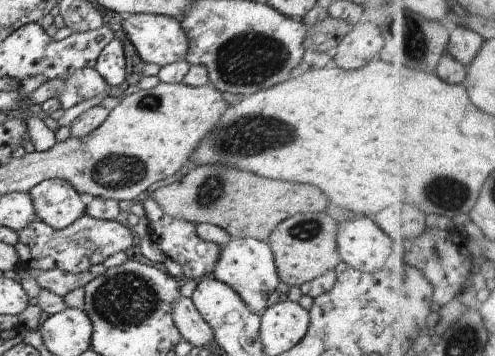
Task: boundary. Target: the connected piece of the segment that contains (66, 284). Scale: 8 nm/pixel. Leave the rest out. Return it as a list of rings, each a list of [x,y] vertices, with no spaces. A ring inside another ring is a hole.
[[[21,265],[16,268],[16,276],[22,279],[24,276],[33,276],[41,289],[47,289],[57,296],[64,297],[71,290],[79,286],[77,276],[74,273],[63,272],[59,269],[41,270],[39,268],[25,269]]]

